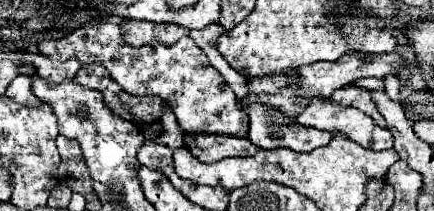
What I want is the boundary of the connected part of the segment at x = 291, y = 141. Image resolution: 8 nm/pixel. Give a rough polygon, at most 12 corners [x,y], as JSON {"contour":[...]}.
{"contour":[[249,103],[249,139],[259,149],[311,151],[331,133],[283,111]]}

